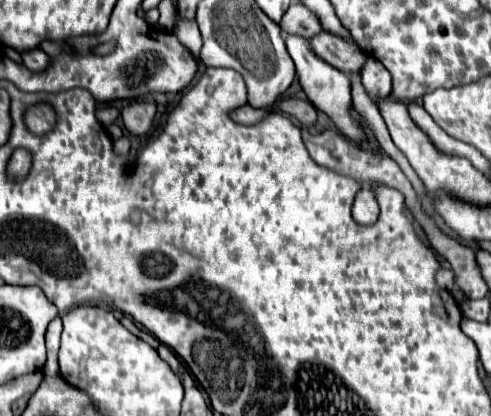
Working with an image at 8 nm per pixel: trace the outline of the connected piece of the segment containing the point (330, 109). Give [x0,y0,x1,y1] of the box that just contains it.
[285,34,365,142]

